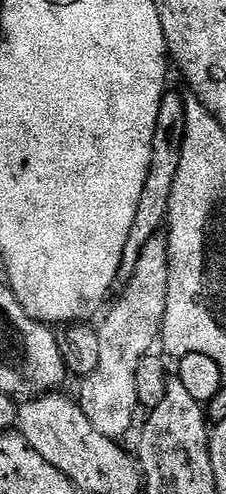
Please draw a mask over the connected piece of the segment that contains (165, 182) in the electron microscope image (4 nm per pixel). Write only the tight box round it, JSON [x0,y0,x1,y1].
[120,89,187,280]

